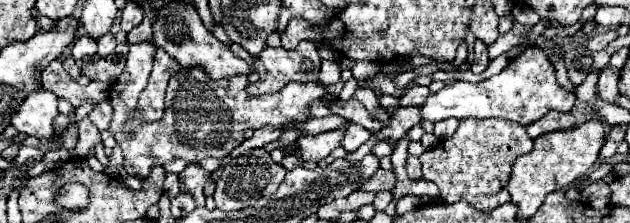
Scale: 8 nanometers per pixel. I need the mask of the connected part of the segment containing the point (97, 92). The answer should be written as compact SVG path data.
M54 59L44 71L42 71L42 87L56 93L58 97L70 101L74 107L80 107L86 101L106 101L108 99L108 85L78 85L62 67L60 59Z

